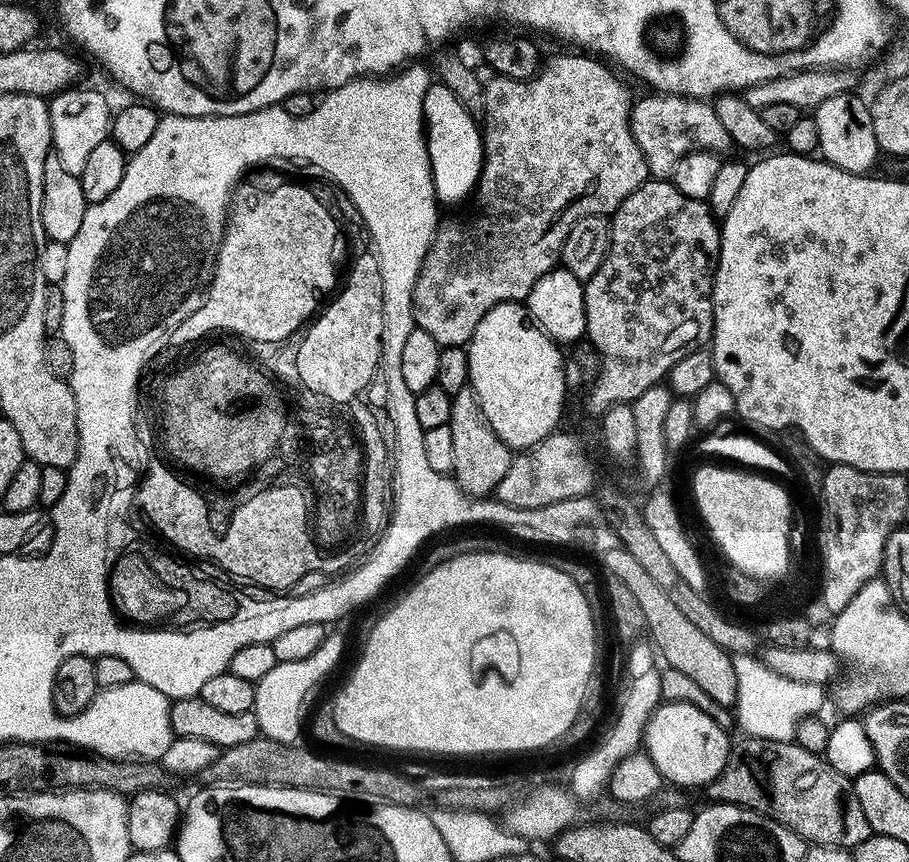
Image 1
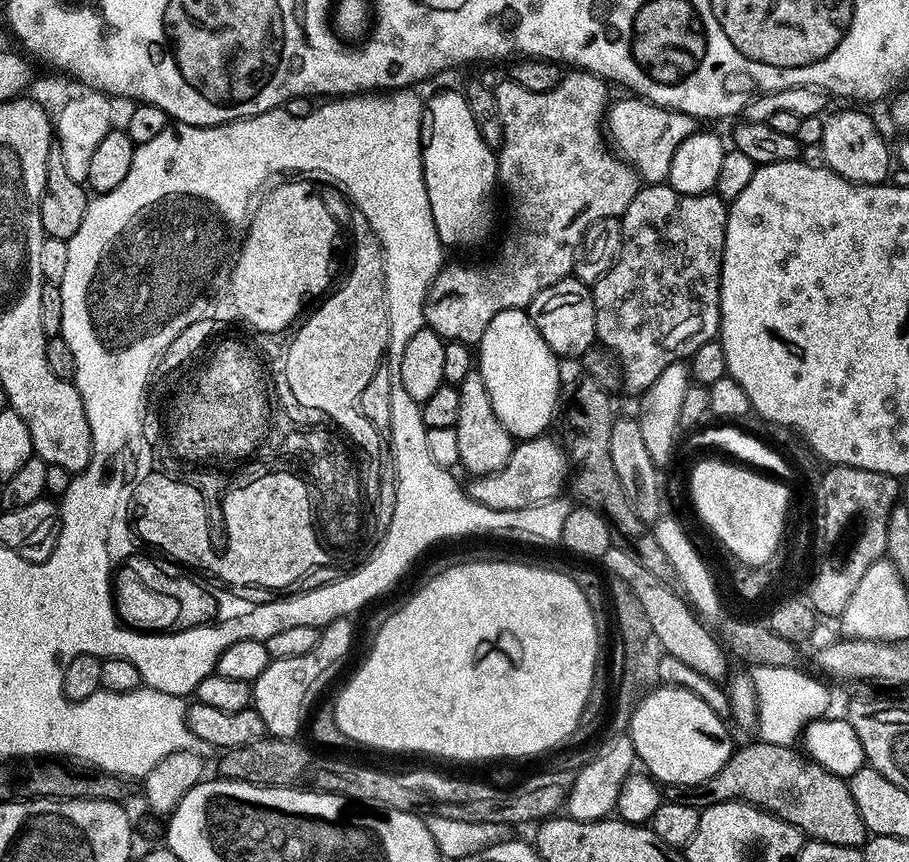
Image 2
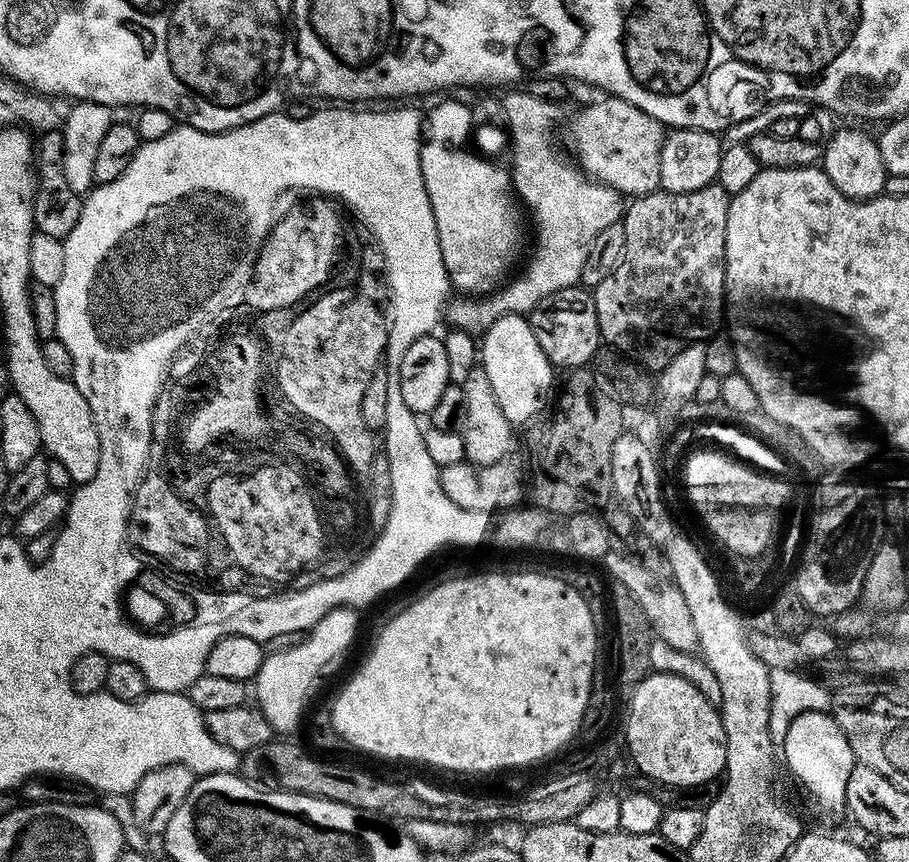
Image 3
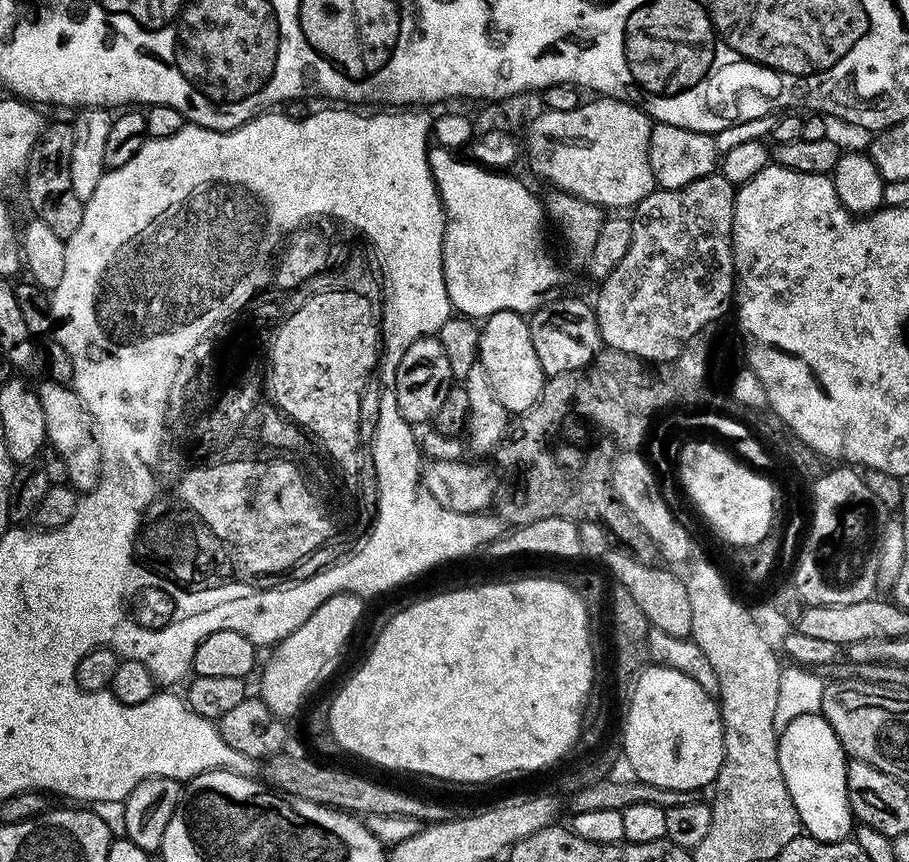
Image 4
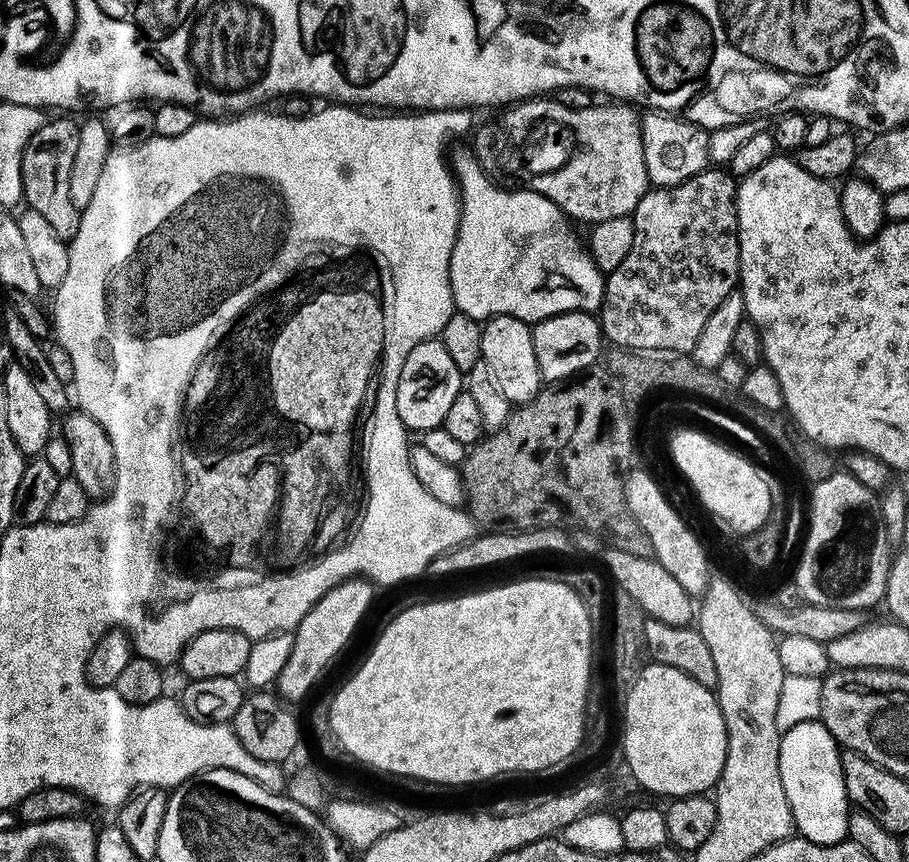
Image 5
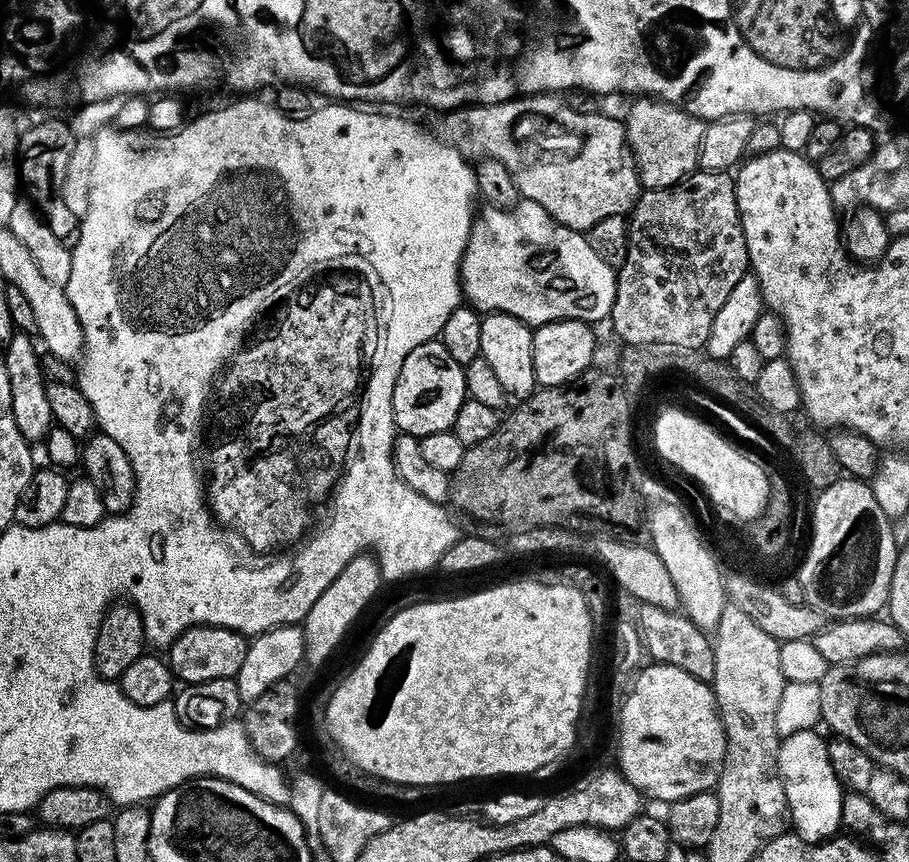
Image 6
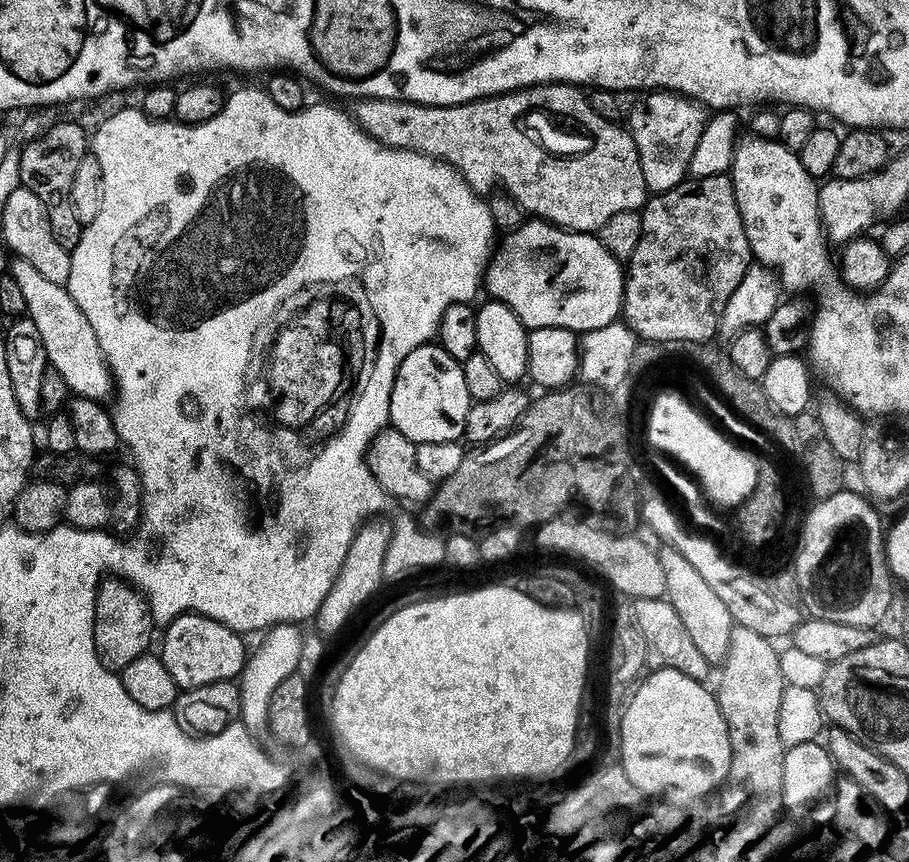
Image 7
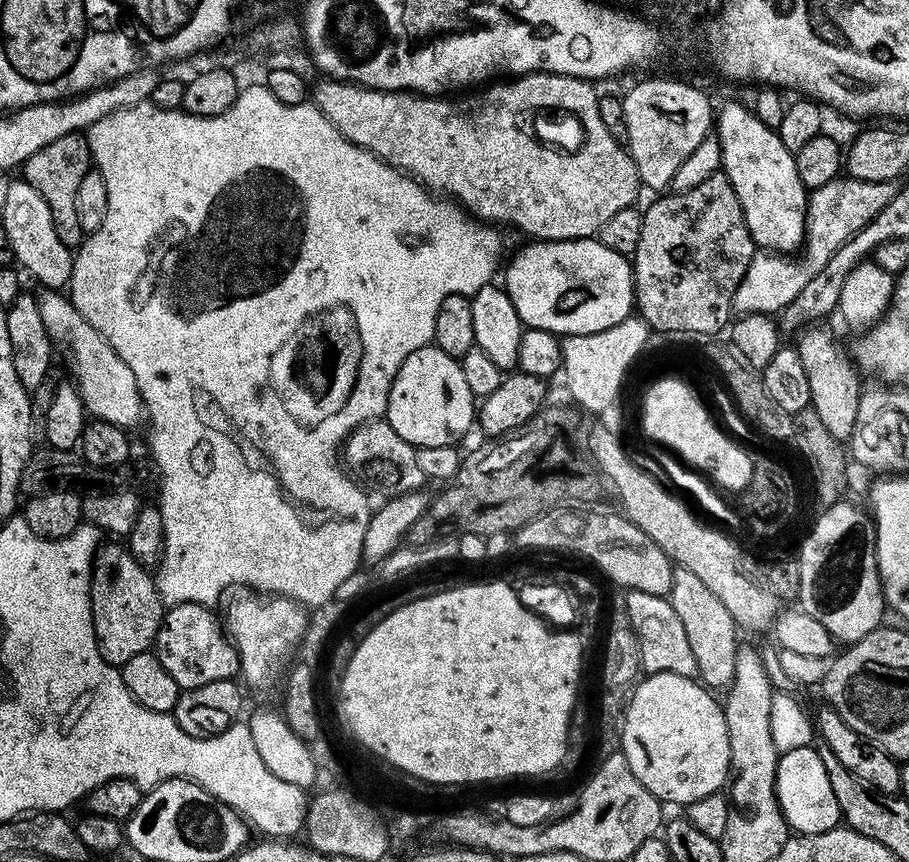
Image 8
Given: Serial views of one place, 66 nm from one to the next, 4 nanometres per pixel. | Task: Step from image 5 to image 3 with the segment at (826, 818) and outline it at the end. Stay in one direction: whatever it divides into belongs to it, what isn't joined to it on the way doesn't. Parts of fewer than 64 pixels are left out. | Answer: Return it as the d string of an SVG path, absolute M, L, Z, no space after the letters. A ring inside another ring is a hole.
M807 711L794 718L787 730L782 745L782 758L786 760L789 770L814 798L818 809L830 812L840 806L846 788L846 779L858 761L850 748L850 742L842 733L836 719L829 713Z

